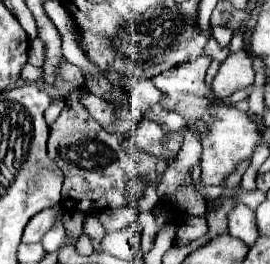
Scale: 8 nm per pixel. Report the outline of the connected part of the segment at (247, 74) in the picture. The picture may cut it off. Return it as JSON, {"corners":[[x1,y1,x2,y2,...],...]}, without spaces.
{"corners":[[238,50,236,54,230,54,216,74,212,88,218,92,218,96,230,96,236,90,250,88,254,84,254,70,250,56,244,50]]}

